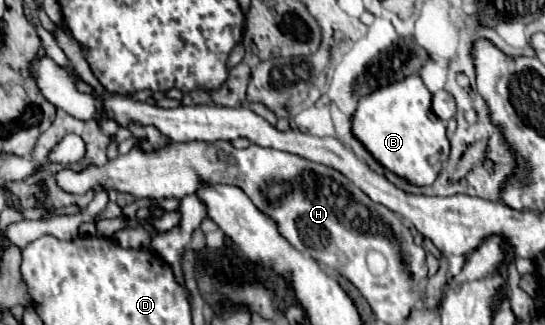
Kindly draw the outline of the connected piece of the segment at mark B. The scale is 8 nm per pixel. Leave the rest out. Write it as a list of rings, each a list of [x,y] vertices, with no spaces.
[[[418,75],[392,83],[360,99],[352,115],[352,135],[388,171],[412,185],[432,185],[450,155],[446,123],[432,113],[432,95]]]

